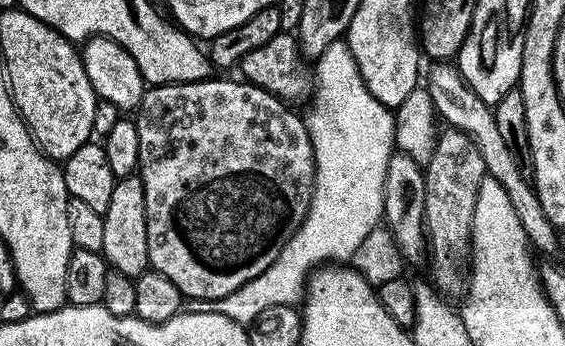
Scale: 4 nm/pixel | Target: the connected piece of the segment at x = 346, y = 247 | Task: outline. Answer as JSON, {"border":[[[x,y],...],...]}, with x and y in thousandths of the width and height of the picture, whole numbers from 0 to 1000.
{"border":[[[605,113],[591,116],[589,124],[584,127],[579,142],[565,159],[565,165],[561,165],[556,185],[558,220],[554,208],[554,266],[558,254],[558,280],[550,289],[550,315],[547,315],[545,324],[540,324],[540,355],[545,382],[550,384],[550,419],[554,422],[554,445],[558,448],[558,546],[550,564],[550,592],[543,607],[543,624],[533,642],[533,653],[520,671],[520,676],[517,676],[513,699],[501,714],[497,734],[483,757],[483,769],[476,769],[476,780],[469,780],[460,798],[448,803],[442,815],[435,818],[434,827],[423,829],[412,844],[412,850],[405,850],[398,864],[386,876],[386,899],[398,905],[402,913],[412,919],[414,928],[428,936],[446,934],[455,925],[469,893],[485,882],[520,882],[526,873],[526,864],[531,861],[533,867],[538,858],[542,824],[547,809],[547,789],[552,777],[559,769],[570,766],[573,757],[619,754],[614,749],[618,749],[619,740],[623,749],[623,743],[634,731],[639,699],[646,699],[646,688],[658,679],[658,673],[669,662],[664,656],[667,656],[669,647],[673,656],[674,639],[678,636],[678,540],[681,538],[681,503],[685,500],[685,483],[688,480],[688,457],[696,448],[697,428],[713,439],[719,451],[727,451],[733,462],[743,468],[761,462],[763,436],[770,428],[770,410],[773,402],[773,367],[770,370],[770,353],[773,355],[773,332],[770,327],[768,301],[761,289],[761,272],[758,272],[756,263],[736,260],[727,266],[724,283],[717,283],[717,295],[710,295],[710,306],[697,315],[697,324],[694,324],[694,315],[683,312],[674,295],[667,295],[667,283],[660,283],[660,272],[653,272],[653,260],[646,249],[646,237],[635,211],[632,179]]]}

